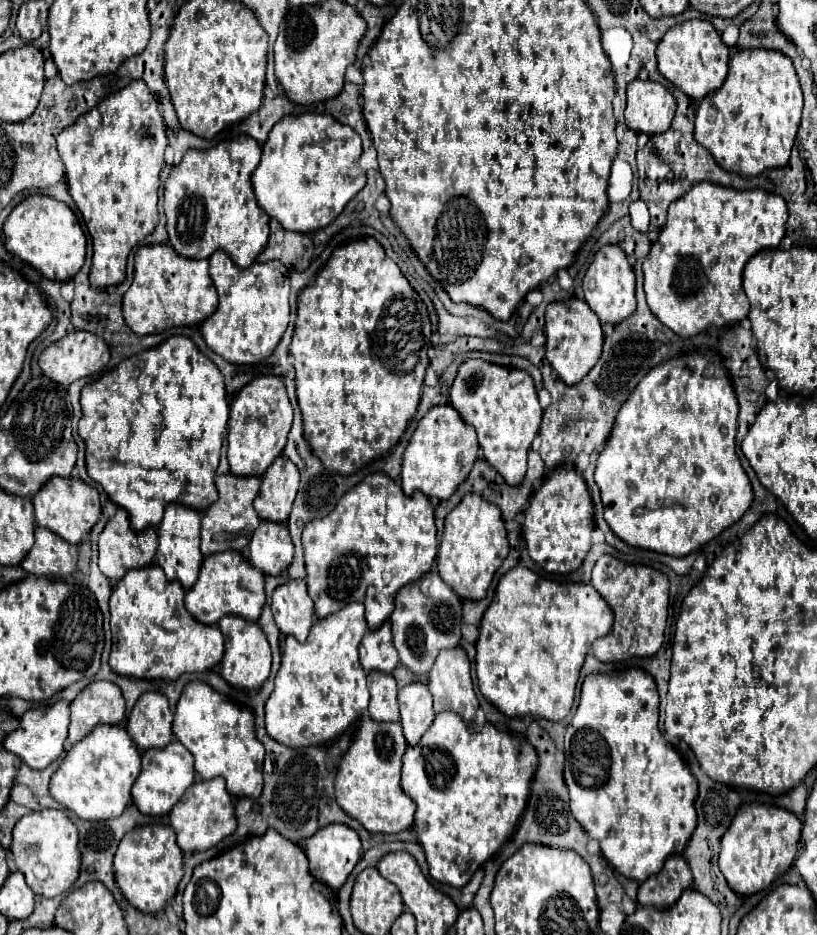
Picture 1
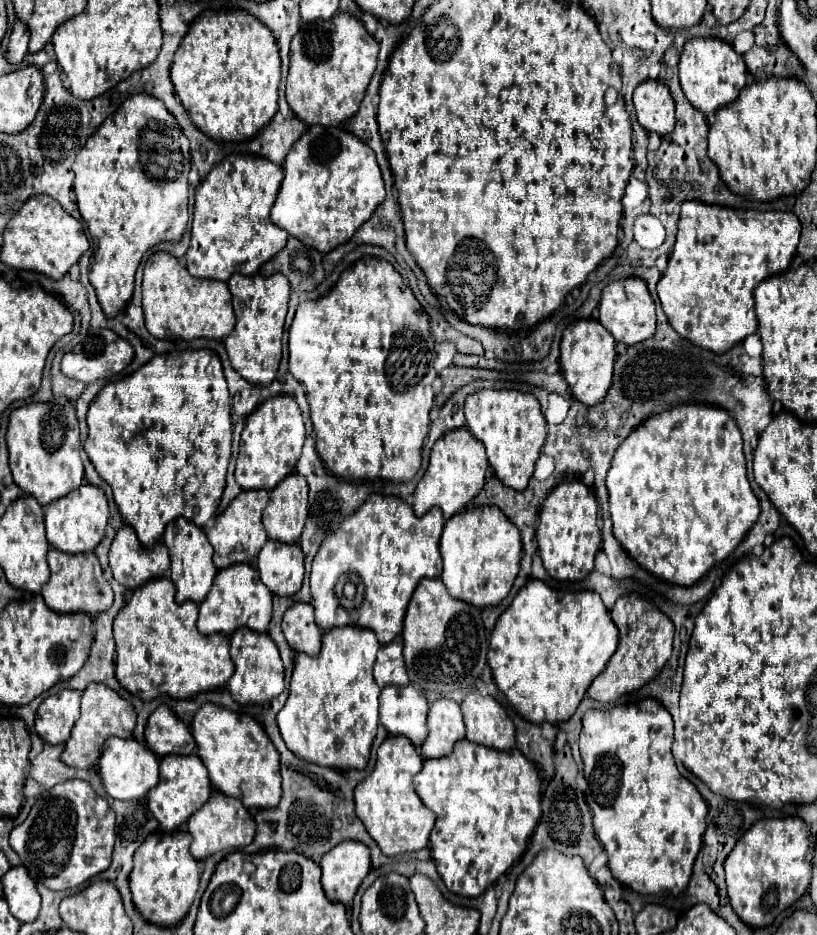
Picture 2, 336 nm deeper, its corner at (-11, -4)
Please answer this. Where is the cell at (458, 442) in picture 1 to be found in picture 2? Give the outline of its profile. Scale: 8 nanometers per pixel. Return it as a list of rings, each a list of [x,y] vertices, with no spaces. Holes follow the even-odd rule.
[[[456,428],[456,432],[444,432],[430,452],[430,466],[414,492],[414,514],[424,516],[432,506],[442,508],[444,516],[454,516],[462,506],[466,506],[484,486],[488,470],[488,458],[484,444],[480,444],[468,428]]]

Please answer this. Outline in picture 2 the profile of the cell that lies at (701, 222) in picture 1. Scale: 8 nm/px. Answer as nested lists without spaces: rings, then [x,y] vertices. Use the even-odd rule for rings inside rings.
[[[690,200],[682,206],[678,234],[674,250],[668,258],[668,270],[662,274],[658,284],[658,296],[662,310],[670,326],[692,344],[722,354],[746,336],[758,330],[754,314],[754,288],[768,276],[780,274],[790,268],[798,240],[800,220],[792,212],[758,212],[758,210],[736,210],[728,206],[712,206],[698,200]]]

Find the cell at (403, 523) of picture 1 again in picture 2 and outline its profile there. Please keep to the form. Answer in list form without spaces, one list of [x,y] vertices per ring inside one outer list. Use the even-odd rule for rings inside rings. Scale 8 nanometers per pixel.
[[[370,494],[368,500],[356,510],[352,512],[352,516],[346,516],[344,522],[340,524],[340,528],[330,534],[328,538],[322,540],[320,544],[320,550],[312,562],[312,572],[310,572],[310,586],[312,586],[312,606],[316,610],[316,624],[322,628],[322,630],[330,630],[334,626],[362,626],[362,628],[370,628],[376,632],[376,638],[380,640],[380,644],[388,644],[392,642],[400,632],[402,632],[402,620],[404,620],[404,614],[406,614],[406,606],[408,606],[408,600],[412,598],[412,592],[414,588],[418,586],[418,582],[422,578],[440,578],[440,572],[442,572],[442,556],[440,556],[440,536],[442,536],[442,530],[444,530],[444,524],[446,524],[446,518],[444,514],[440,512],[440,508],[430,508],[422,518],[418,518],[414,512],[412,512],[412,506],[408,502],[404,502],[402,498],[398,496],[382,496],[382,494]]]

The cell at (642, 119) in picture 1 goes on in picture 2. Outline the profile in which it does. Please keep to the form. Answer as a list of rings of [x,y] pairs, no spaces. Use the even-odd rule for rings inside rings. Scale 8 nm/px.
[[[646,80],[634,90],[634,108],[638,122],[660,136],[666,136],[674,128],[676,106],[668,86],[660,80]]]

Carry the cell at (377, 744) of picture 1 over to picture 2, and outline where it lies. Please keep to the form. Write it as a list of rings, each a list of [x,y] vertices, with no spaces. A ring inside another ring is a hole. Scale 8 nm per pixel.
[[[388,736],[378,748],[374,770],[354,790],[356,816],[368,828],[370,836],[378,842],[380,850],[388,856],[414,852],[428,846],[428,834],[436,818],[422,804],[412,786],[412,778],[420,772],[420,768],[422,756],[414,748],[414,744],[404,736]]]

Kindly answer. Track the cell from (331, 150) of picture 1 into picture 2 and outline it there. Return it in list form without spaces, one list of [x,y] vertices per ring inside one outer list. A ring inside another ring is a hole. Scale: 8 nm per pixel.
[[[310,126],[288,152],[282,168],[284,180],[270,218],[290,236],[320,252],[330,252],[350,240],[386,196],[372,148],[338,126]]]

